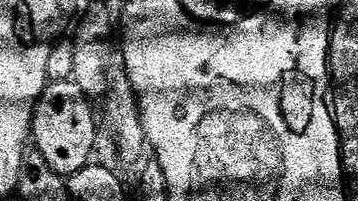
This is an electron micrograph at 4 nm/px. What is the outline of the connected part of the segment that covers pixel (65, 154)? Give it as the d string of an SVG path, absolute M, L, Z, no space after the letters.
M73 79L55 80L47 83L38 105L34 107L32 144L44 156L44 162L64 178L76 174L86 164L91 163L94 139L98 128L94 125L94 114L90 110L91 101L74 84Z

